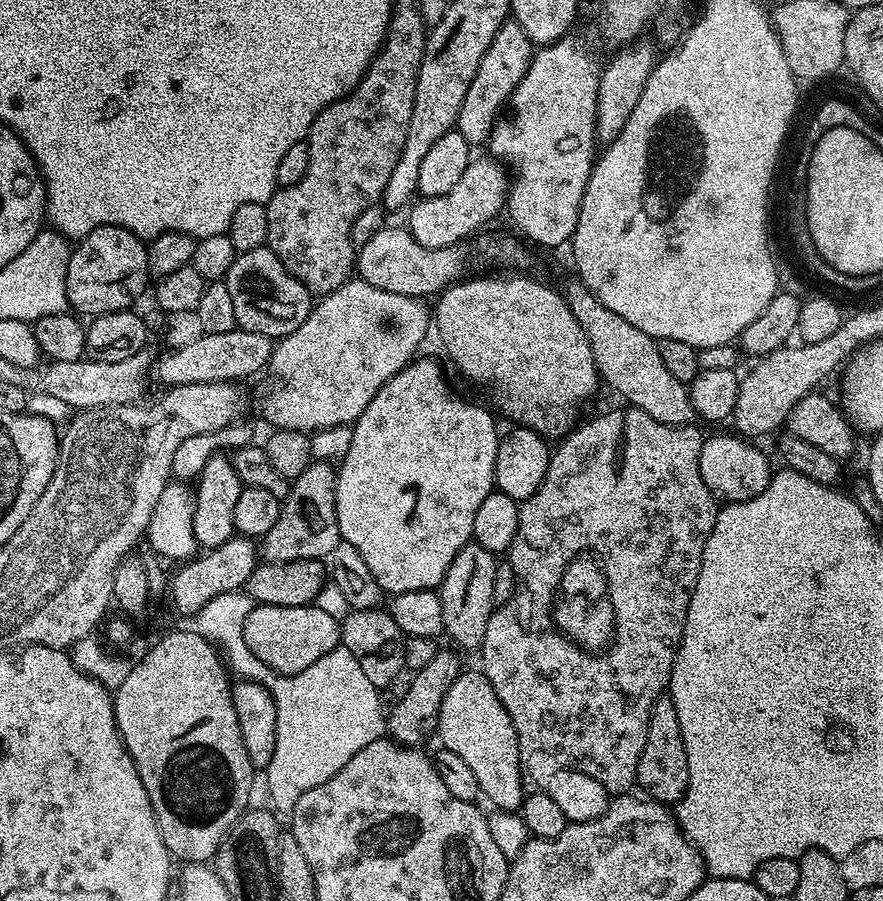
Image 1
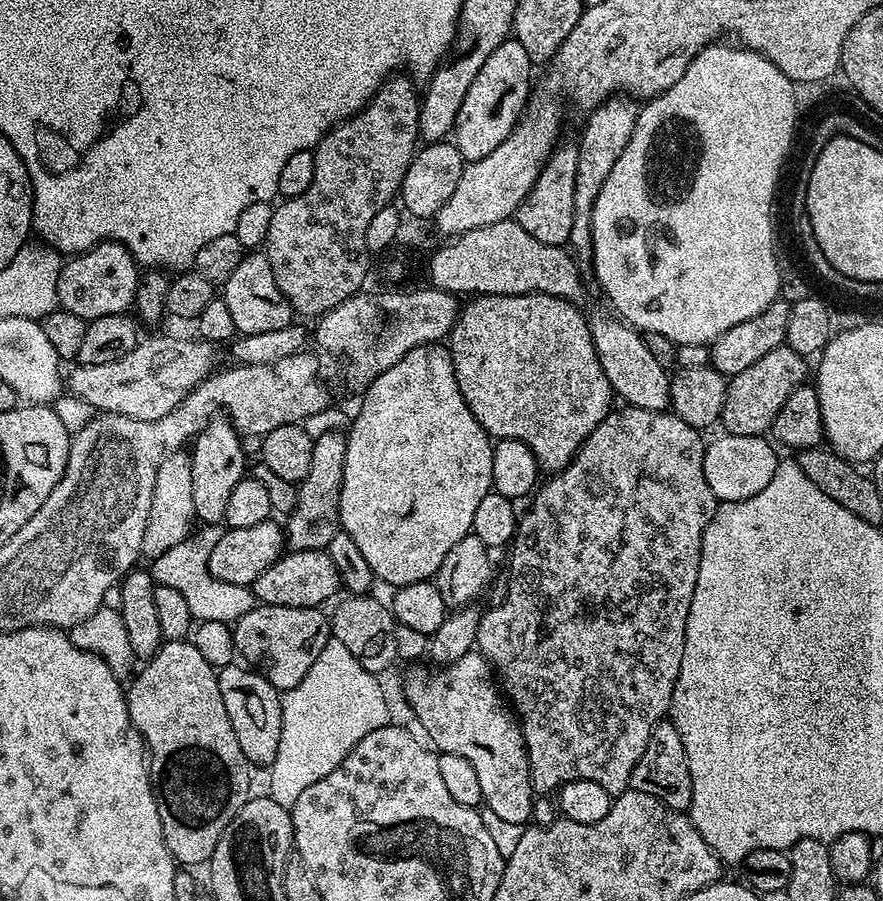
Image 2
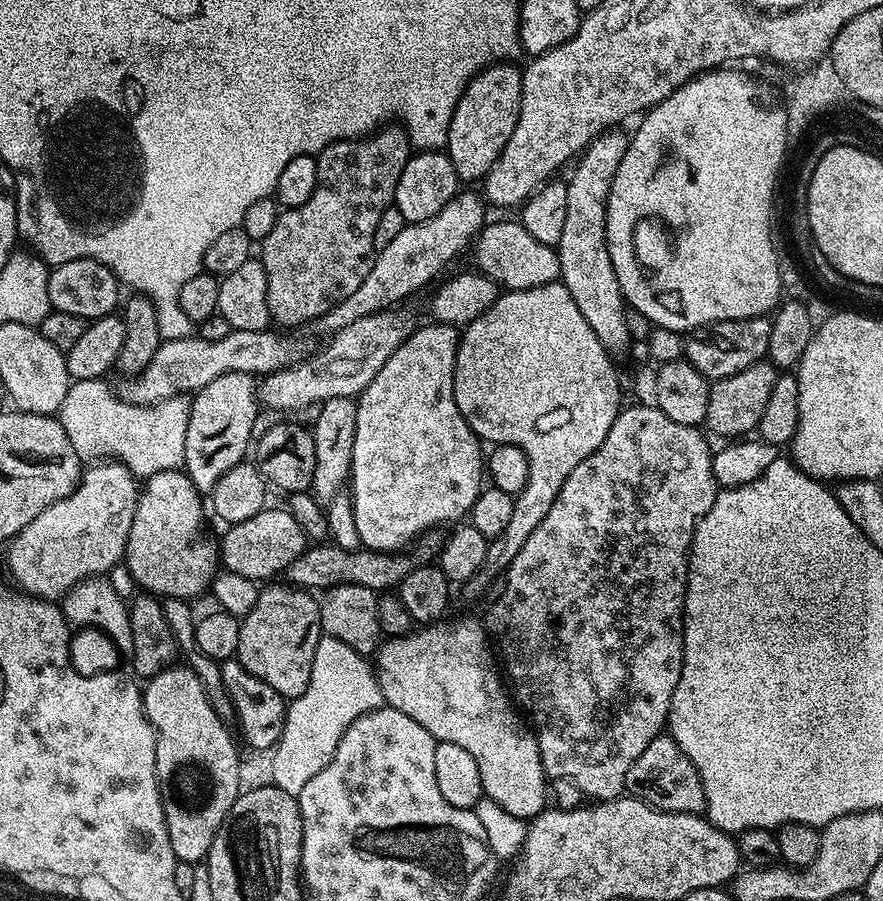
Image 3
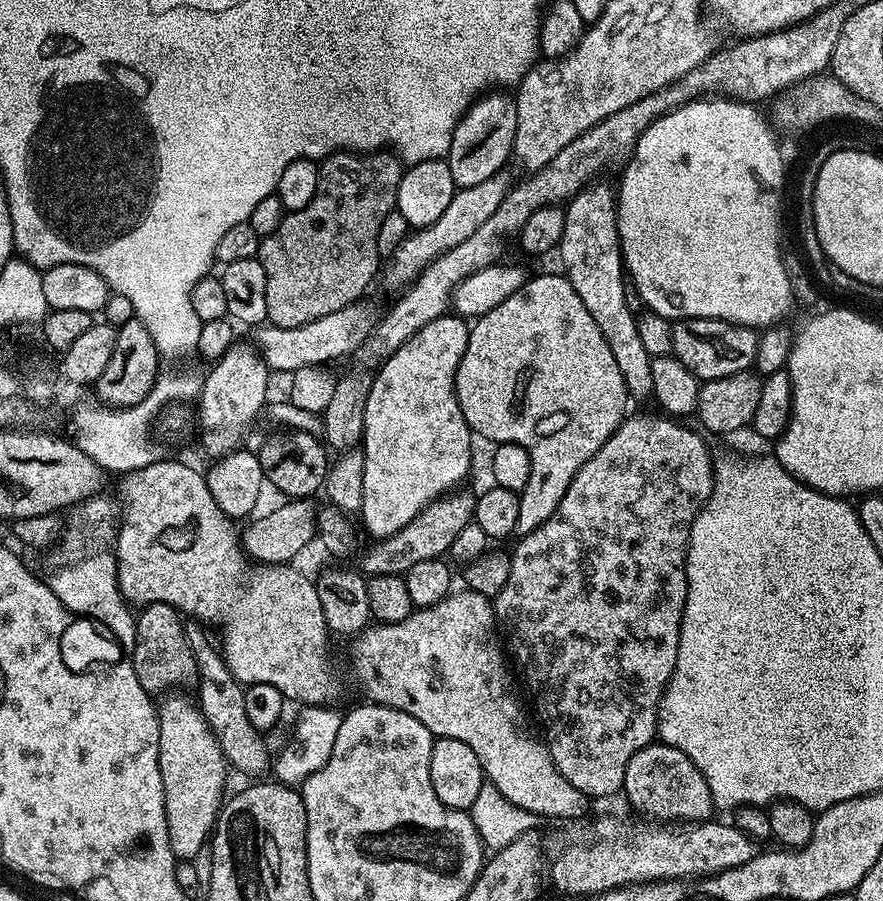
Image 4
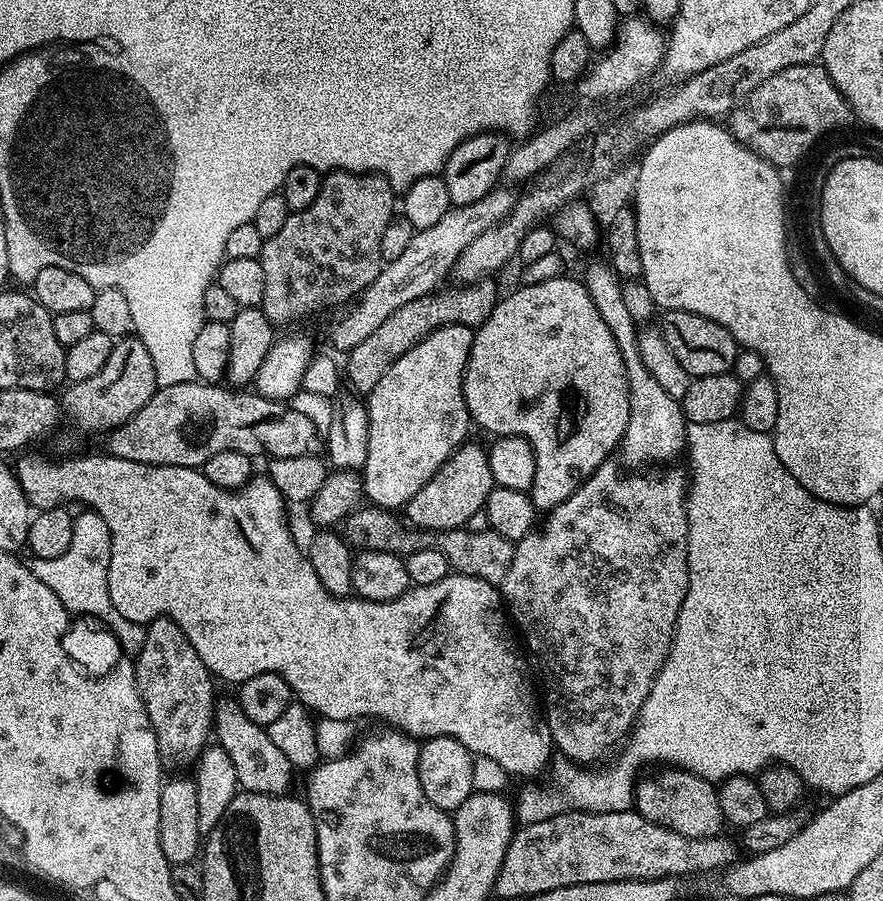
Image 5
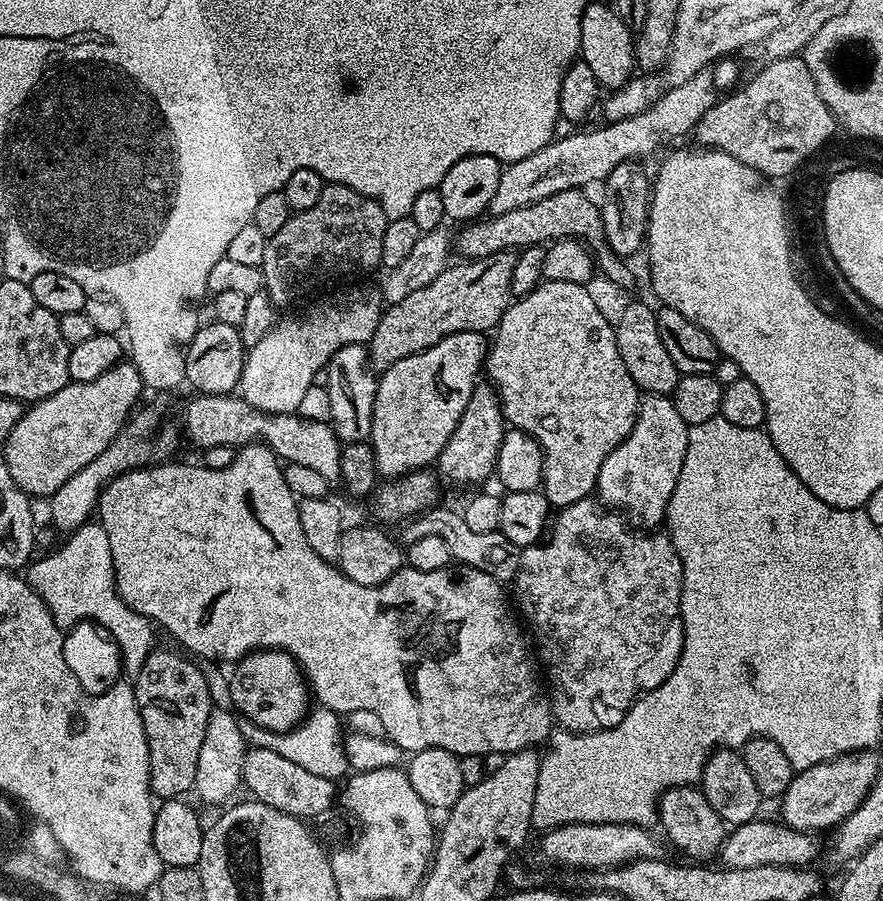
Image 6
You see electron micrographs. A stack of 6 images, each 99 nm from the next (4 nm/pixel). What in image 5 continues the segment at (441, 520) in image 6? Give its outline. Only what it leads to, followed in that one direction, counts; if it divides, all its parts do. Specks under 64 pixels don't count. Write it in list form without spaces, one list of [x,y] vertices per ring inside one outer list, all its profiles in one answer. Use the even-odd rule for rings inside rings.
[[[361,506],[351,512],[342,521],[342,535],[349,548],[362,552],[382,550],[405,557],[423,548],[433,547],[446,554],[446,562],[453,573],[482,578],[497,586],[506,578],[506,570],[510,570],[514,547],[513,541],[502,538],[502,534],[491,530],[474,533],[463,527],[445,532],[421,532],[419,528],[414,528],[401,519],[395,511],[375,506]]]

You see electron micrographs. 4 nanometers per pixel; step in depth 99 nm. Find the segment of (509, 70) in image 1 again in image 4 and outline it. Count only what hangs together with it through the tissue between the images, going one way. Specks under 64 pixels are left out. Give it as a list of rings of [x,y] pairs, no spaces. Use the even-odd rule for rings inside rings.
[[[485,94],[464,113],[452,135],[447,162],[457,189],[478,186],[501,171],[514,152],[516,142],[516,102],[508,94]]]

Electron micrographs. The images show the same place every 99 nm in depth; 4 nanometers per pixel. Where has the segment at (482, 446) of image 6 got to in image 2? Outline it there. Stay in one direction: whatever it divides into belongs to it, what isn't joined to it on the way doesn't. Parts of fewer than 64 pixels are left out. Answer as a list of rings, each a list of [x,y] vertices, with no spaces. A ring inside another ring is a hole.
[[[315,548],[314,550],[291,550],[285,551],[252,585],[252,595],[260,604],[270,606],[290,606],[291,608],[302,608],[313,610],[323,600],[328,600],[337,591],[341,591],[340,575],[334,566],[327,550]]]

